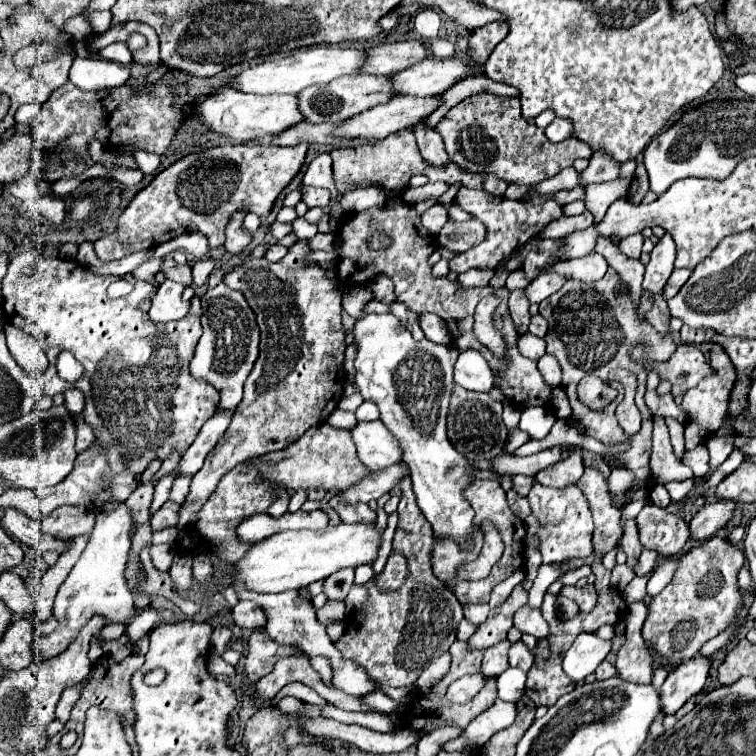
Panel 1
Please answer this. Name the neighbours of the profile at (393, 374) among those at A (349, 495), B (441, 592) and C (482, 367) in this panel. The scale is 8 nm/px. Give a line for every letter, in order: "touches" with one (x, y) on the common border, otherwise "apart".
A: touches (408, 468)
B: touches (419, 506)
C: touches (453, 368)

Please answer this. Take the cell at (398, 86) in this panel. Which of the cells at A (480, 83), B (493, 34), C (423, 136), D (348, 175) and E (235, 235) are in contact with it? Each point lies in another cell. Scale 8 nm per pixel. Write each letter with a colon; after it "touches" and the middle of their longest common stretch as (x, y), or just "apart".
A: touches (457, 81)
B: touches (472, 64)
C: apart
D: apart
E: apart

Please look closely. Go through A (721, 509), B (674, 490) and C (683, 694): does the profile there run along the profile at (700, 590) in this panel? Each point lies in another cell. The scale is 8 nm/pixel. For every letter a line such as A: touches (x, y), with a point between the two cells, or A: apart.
A: touches (705, 539)
B: apart
C: touches (686, 660)

